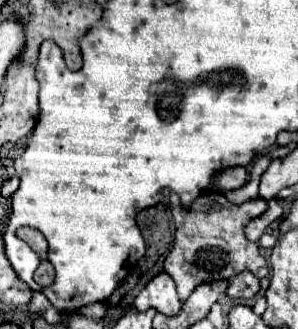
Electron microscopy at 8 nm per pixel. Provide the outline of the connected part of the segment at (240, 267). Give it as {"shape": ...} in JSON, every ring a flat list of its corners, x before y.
{"shape":[[204,191,190,211,184,211,180,203,172,203,172,215,176,223,174,247,164,261,164,271,170,273,178,287,178,297,184,301,196,285,204,281,230,279,246,269,250,269,258,279,268,275,268,261,260,255,258,245,248,241,244,235,244,225,266,211,264,199,252,199,242,205,230,203,220,191]]}

